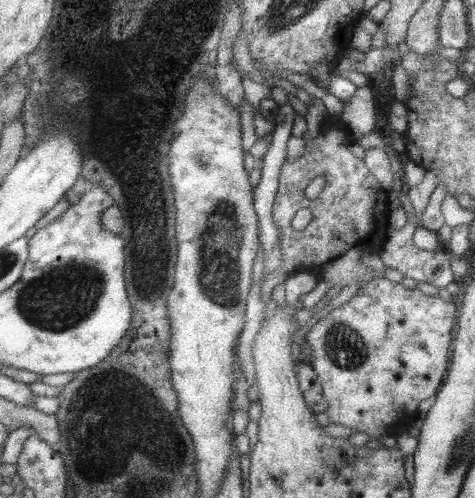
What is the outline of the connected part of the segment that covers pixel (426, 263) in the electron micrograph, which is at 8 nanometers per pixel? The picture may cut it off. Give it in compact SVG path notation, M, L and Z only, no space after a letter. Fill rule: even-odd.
M408 217L408 220L408 225L404 226L402 230L388 230L386 232L382 250L378 251L380 258L387 268L399 270L406 278L412 278L412 280L417 282L433 284L438 289L446 288L450 282L456 281L450 268L450 255L441 250L420 250L420 248L414 246L412 238L414 238L414 232L420 226L420 223L414 217Z

